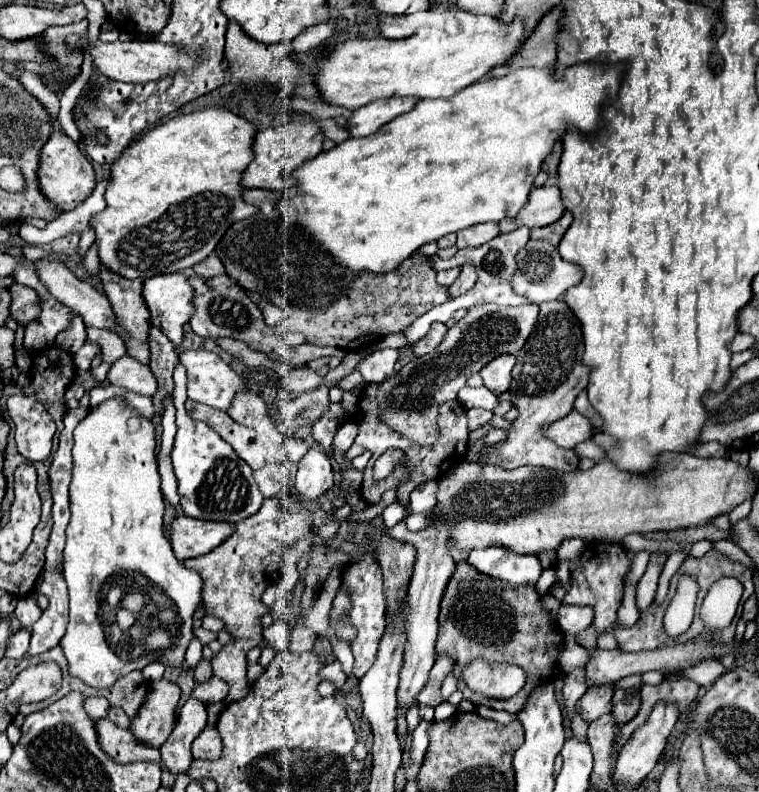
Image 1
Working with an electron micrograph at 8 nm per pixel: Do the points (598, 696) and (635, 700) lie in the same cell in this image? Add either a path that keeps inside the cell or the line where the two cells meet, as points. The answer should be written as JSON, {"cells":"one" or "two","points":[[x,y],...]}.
{"cells":"two","points":[[612,714],[612,698],[614,695],[614,686]]}

